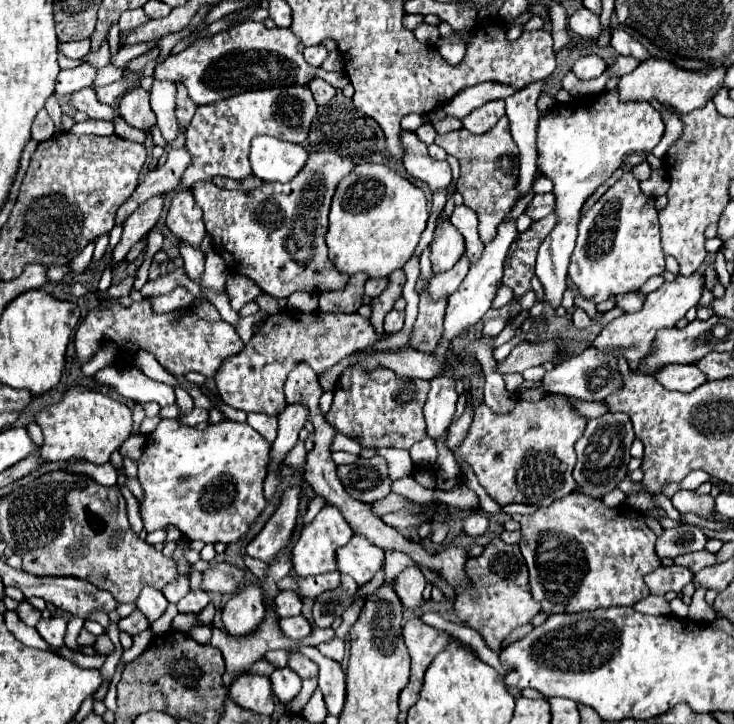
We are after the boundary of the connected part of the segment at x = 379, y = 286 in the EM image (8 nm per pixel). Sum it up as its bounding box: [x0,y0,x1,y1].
[364,278,386,298]

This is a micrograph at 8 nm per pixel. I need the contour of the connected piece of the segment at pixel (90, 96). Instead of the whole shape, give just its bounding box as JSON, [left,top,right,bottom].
[68,88,118,120]

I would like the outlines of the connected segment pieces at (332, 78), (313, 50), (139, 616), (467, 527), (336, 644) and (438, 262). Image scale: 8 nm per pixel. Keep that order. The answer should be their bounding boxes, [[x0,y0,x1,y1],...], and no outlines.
[[316,68,348,88],[304,44,328,66],[118,610,150,636],[464,512,488,538],[324,638,344,664],[430,220,464,274]]

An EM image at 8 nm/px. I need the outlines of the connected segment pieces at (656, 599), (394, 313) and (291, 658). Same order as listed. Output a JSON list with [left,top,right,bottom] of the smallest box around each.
[[634,594,672,616],[384,310,404,334],[288,652,318,678]]

